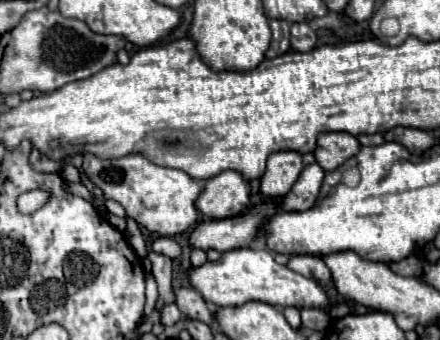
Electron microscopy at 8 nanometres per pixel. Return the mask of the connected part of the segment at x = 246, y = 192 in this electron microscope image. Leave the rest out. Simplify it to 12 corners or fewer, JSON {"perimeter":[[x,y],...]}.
{"perimeter":[[224,171],[204,185],[196,205],[210,219],[250,209],[250,183]]}

